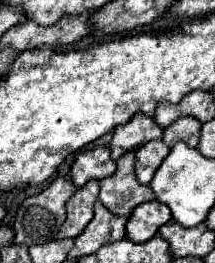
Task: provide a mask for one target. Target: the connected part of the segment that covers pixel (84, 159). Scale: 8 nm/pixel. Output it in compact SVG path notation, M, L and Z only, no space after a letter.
M94 147L86 153L80 153L70 169L70 179L76 187L86 185L90 179L104 179L116 171L116 163L110 159L108 147Z

